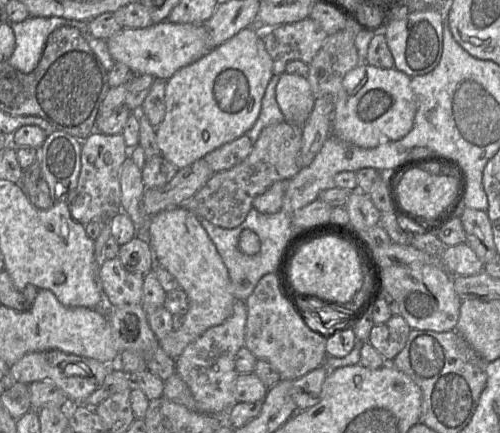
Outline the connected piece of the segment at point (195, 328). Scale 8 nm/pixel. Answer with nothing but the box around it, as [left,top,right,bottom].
[148,207,236,360]

